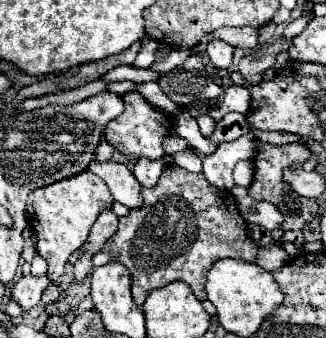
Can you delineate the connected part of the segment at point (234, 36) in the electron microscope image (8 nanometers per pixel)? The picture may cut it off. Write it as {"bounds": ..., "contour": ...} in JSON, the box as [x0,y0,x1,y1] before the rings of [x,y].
{"bounds":[199,28,259,50],"contour":[[[219,28],[219,30],[213,30],[211,34],[207,34],[201,40],[199,48],[205,50],[205,46],[211,38],[223,40],[233,48],[255,48],[257,46],[257,36],[259,36],[257,28]]]}

